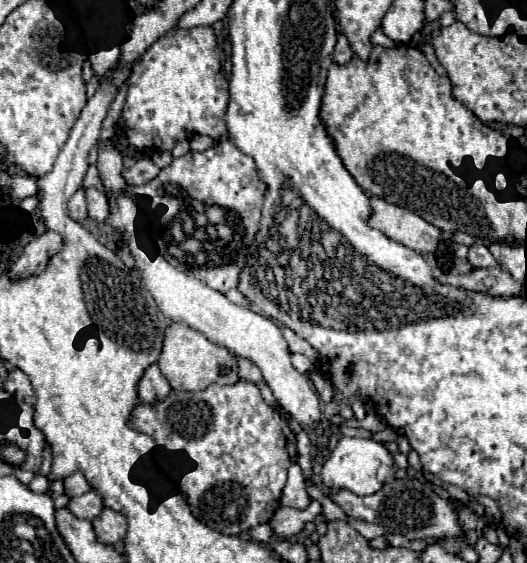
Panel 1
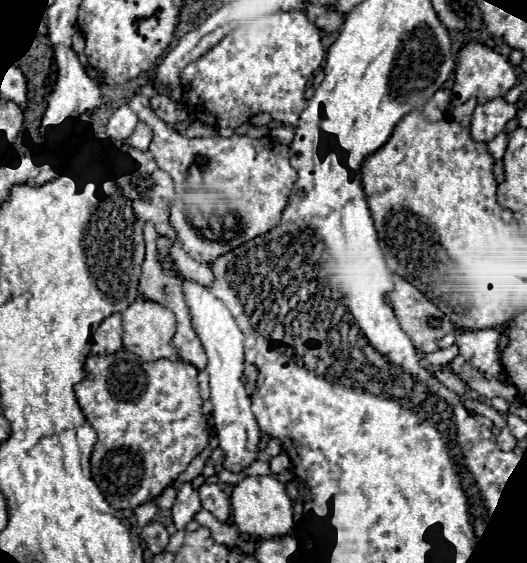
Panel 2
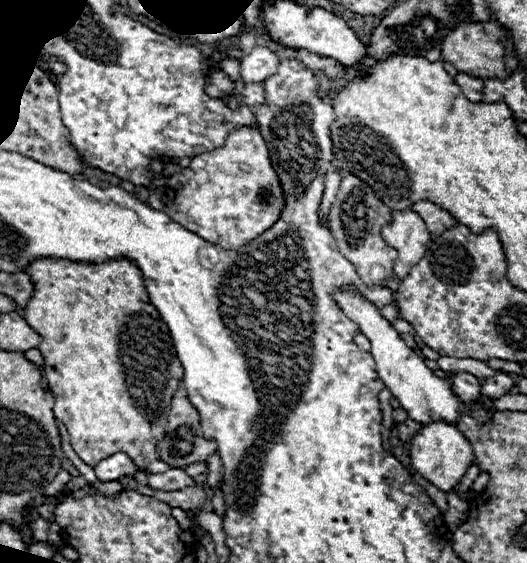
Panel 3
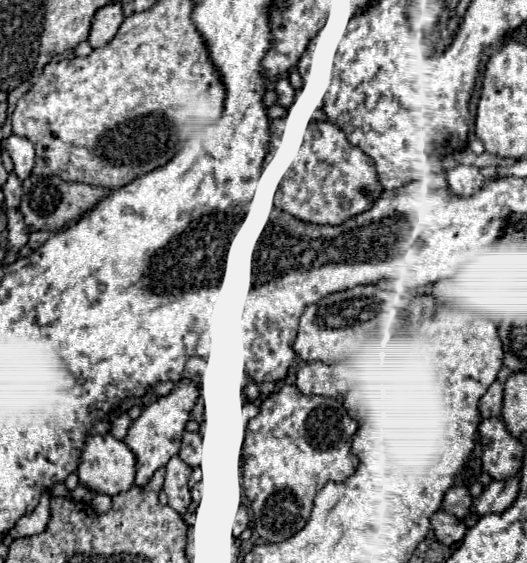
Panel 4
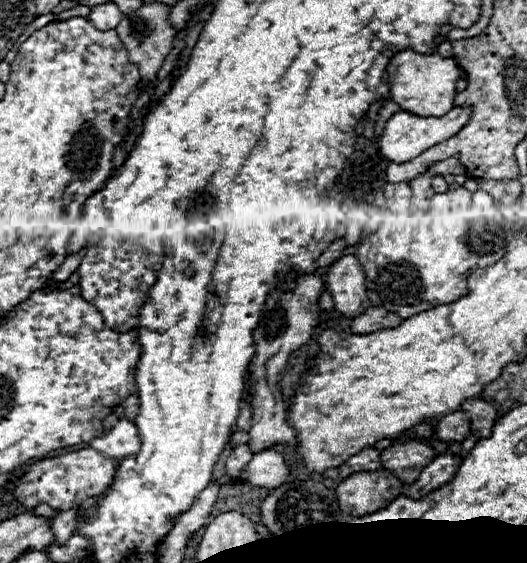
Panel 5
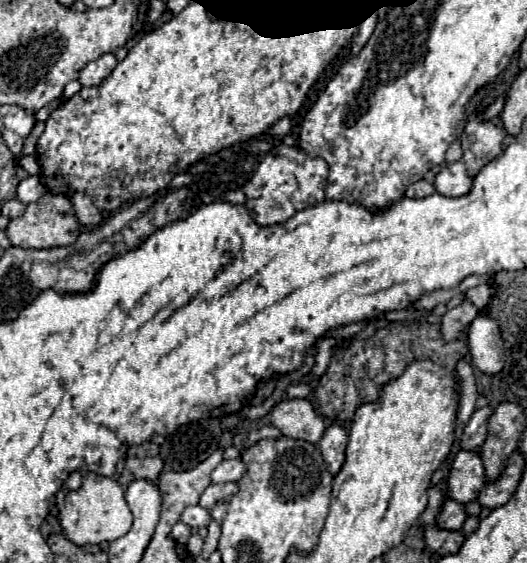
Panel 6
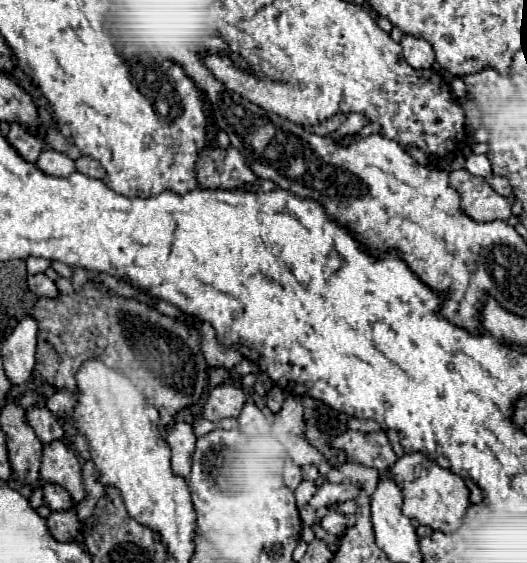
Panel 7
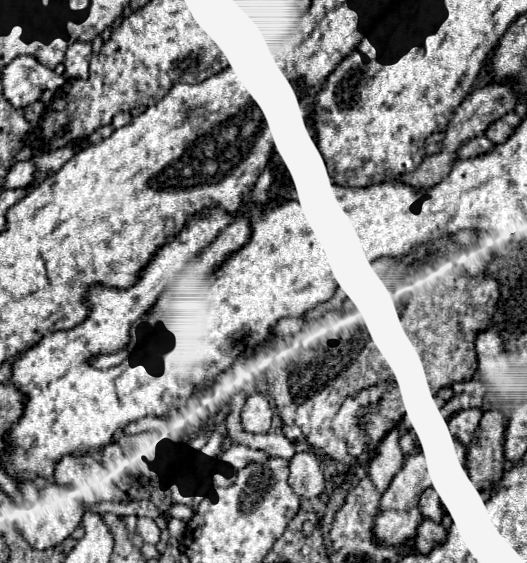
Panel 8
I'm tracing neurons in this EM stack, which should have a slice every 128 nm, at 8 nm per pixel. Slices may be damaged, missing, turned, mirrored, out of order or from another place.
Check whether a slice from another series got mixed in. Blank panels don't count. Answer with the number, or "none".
none

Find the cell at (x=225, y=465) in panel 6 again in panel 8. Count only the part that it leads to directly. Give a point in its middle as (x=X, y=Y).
(x=237, y=456)

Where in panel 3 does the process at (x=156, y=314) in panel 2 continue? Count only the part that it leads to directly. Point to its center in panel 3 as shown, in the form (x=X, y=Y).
(x=408, y=234)

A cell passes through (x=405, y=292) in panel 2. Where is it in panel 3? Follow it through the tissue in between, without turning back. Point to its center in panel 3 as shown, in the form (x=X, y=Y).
(x=183, y=443)

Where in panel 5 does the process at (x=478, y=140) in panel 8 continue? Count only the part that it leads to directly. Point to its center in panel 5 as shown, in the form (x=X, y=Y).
(x=123, y=440)

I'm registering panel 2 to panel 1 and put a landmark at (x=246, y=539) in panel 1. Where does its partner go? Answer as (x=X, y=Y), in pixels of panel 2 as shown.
(x=118, y=506)

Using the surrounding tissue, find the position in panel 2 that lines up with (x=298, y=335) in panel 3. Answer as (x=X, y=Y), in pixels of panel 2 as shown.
(x=286, y=332)

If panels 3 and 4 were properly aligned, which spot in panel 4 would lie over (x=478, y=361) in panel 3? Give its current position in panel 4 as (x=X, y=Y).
(x=246, y=472)

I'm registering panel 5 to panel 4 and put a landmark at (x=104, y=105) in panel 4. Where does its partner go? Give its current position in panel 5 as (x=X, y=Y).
(x=57, y=97)

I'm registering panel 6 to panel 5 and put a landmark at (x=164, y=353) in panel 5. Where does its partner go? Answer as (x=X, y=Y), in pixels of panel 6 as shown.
(x=362, y=225)

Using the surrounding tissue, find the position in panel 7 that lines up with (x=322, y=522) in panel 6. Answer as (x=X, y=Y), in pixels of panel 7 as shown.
(x=195, y=501)

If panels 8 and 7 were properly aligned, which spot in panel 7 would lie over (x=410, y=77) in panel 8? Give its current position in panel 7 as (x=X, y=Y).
(x=109, y=97)

